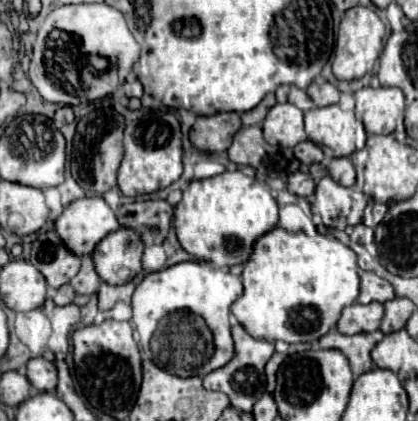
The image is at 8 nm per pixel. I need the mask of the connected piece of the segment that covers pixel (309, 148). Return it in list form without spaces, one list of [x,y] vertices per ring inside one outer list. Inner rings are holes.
[[[303,141],[303,143],[295,145],[293,147],[293,153],[305,165],[311,165],[311,163],[317,163],[317,161],[323,161],[325,159],[323,151],[315,143],[311,143],[311,141]]]

